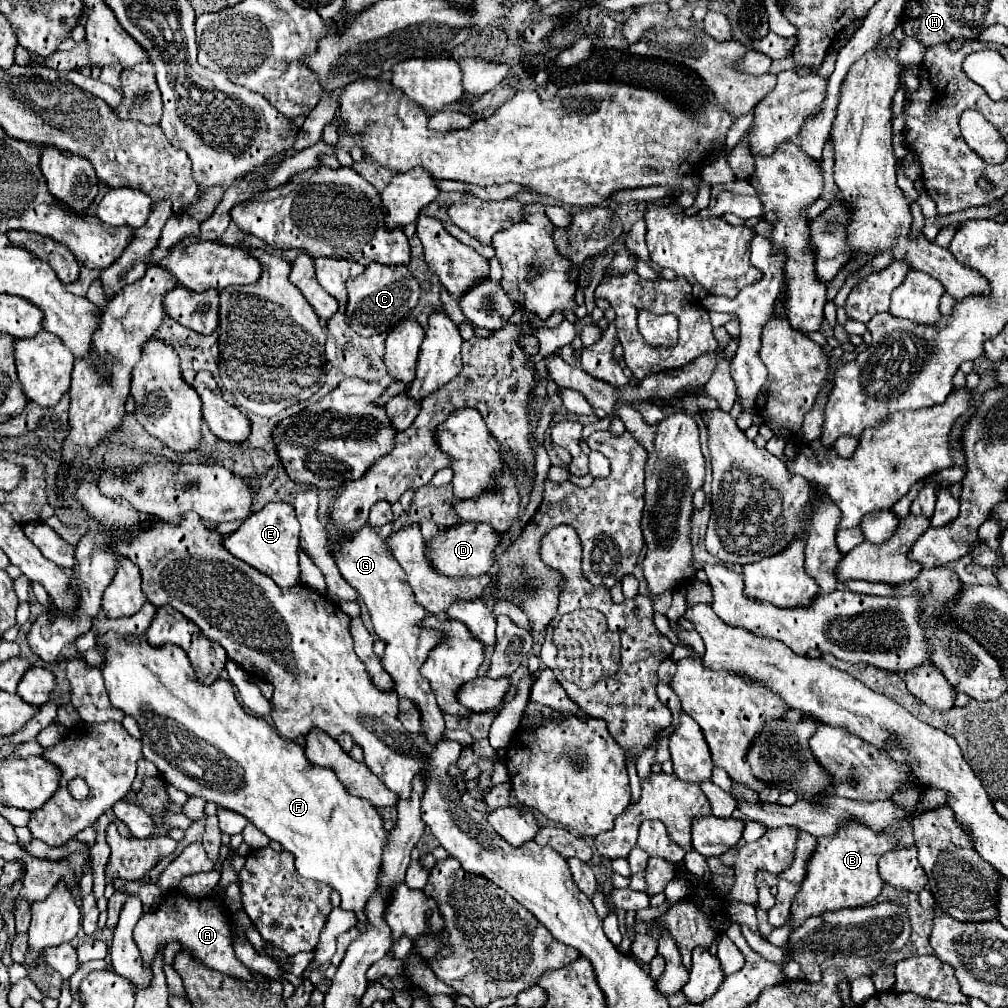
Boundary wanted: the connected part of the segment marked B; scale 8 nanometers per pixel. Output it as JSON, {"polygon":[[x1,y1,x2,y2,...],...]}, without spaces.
{"polygon":[[847,823,833,837,823,837,817,841,819,845,807,863,805,881,791,909,791,915,795,917,793,927,801,925,803,919,821,915,825,911,839,911,853,905,865,905,865,901,873,901,883,889,877,861,883,853,895,847,893,835,875,833,861,823]]}

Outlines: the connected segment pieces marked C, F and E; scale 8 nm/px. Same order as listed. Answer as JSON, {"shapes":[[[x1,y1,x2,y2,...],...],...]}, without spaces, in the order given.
{"shapes":[[[371,263,359,277,349,279,347,293,349,299,347,299,345,317,349,327,361,337,383,335,395,329,403,321,403,317,417,305,421,295,417,279,409,273,405,265,387,267,381,263]],[[119,633,101,635,97,645,105,647,103,677,109,699,137,719,145,759,155,763,161,775,187,795,197,795,247,817,269,839,279,841,285,851,295,855,295,867,301,877,327,883,341,895,341,909,355,911,357,919,367,923,365,907,379,889,381,855,389,845,389,831,381,813,369,801,349,795,329,767,307,761,301,745,279,737,265,719,249,715,237,703,229,681,217,679,211,685,201,685,183,649,175,645,157,649,147,643,145,635]],[[269,503,261,511,249,515,237,531,223,539,223,547,237,559,273,577,279,587,299,583,299,521,289,503]]]}

